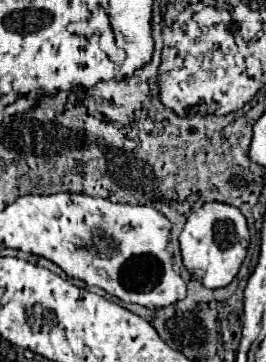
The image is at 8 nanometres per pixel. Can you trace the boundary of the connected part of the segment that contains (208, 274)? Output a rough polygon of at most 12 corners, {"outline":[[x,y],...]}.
{"outline":[[211,201],[179,241],[191,277],[227,287],[247,253],[237,207]]}

